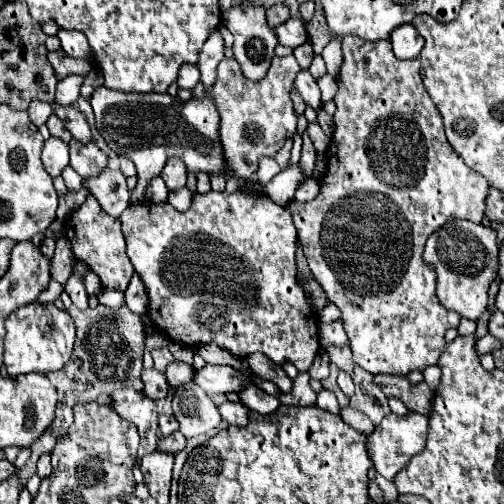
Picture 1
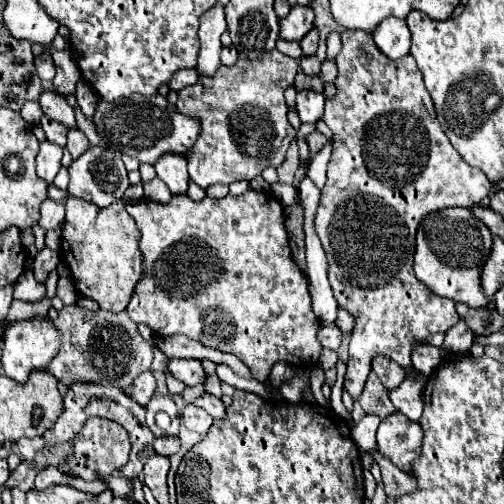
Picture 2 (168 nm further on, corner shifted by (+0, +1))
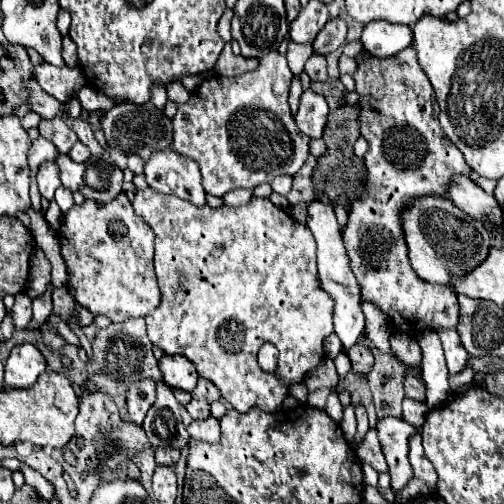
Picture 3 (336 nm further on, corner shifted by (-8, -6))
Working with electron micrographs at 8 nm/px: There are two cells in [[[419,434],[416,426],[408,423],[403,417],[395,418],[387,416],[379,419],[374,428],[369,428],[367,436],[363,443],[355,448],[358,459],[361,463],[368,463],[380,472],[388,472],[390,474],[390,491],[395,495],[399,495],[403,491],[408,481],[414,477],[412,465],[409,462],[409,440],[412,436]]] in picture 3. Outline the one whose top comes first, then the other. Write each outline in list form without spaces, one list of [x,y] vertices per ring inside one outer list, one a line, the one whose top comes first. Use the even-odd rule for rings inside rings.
[[[390,416],[379,419],[375,428],[388,463],[391,480],[389,490],[399,495],[408,481],[414,477],[412,465],[409,462],[409,440],[415,434],[419,434],[419,429],[403,417]]]
[[[375,427],[368,429],[367,436],[364,438],[363,443],[360,443],[359,447],[355,448],[355,451],[361,463],[371,464],[378,473],[388,472],[388,463],[385,460]]]

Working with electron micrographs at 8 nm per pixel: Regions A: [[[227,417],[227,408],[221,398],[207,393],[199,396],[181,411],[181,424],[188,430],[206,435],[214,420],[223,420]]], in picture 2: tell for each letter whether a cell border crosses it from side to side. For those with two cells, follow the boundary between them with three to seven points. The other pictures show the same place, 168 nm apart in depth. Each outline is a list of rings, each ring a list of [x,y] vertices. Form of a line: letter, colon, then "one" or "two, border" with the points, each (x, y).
A: two, border (192, 404), (201, 406), (215, 419)

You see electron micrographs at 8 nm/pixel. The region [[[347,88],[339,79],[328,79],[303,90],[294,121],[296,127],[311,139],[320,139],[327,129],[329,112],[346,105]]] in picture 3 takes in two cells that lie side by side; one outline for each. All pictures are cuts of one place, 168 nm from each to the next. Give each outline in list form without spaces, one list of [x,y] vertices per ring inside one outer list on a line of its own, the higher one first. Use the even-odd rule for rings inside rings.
[[[328,79],[324,82],[312,84],[312,88],[315,92],[322,94],[326,98],[329,110],[331,111],[347,104],[346,100],[344,100],[347,88],[339,79]]]
[[[313,88],[303,90],[298,109],[294,113],[296,127],[305,136],[311,139],[320,139],[327,129],[329,112],[331,110],[322,94],[315,92]]]

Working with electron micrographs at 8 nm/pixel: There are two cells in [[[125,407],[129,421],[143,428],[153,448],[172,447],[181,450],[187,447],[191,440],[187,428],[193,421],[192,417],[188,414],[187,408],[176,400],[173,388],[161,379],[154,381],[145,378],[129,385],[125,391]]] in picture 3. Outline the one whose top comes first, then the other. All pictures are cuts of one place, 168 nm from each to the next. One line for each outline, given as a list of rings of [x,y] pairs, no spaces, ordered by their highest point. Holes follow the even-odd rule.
[[[149,378],[138,380],[125,391],[125,407],[129,421],[141,427],[148,410],[156,401],[156,381]]]
[[[160,380],[156,381],[156,401],[141,424],[153,448],[172,447],[181,450],[187,447],[191,436],[188,426],[192,417],[187,408],[176,400],[173,388]]]

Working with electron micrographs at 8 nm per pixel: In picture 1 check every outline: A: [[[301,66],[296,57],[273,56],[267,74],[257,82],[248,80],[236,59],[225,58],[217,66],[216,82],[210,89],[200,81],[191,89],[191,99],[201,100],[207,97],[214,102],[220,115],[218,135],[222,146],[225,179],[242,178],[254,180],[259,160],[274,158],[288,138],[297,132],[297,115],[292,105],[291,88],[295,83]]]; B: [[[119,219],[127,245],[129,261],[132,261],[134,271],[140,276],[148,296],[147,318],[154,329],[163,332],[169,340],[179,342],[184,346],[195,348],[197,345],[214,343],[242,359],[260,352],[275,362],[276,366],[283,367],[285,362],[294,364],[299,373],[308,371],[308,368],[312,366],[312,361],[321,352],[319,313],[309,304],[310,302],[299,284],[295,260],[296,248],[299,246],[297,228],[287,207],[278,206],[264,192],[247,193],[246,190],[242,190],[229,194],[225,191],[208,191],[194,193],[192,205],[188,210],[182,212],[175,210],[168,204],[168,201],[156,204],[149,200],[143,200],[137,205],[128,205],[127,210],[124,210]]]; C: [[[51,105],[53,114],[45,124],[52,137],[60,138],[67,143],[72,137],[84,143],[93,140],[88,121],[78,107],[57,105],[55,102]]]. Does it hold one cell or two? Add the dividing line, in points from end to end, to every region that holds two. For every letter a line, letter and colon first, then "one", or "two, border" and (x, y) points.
A: one
B: one
C: two, border (53, 114), (55, 113), (63, 121), (65, 128), (72, 136)

